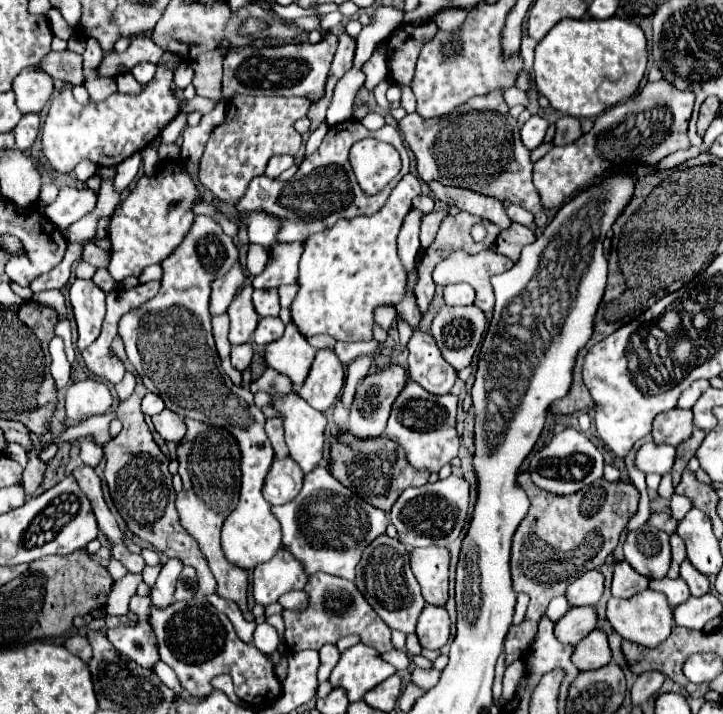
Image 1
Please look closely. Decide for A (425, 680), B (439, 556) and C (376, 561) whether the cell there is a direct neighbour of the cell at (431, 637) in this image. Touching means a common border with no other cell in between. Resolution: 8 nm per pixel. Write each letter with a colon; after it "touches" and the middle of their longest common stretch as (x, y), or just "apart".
A: apart
B: touches (434, 604)
C: touches (417, 617)

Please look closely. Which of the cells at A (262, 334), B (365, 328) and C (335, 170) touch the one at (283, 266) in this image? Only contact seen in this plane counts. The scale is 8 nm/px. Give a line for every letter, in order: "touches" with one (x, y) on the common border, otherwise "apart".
A: apart
B: touches (298, 263)
C: touches (289, 242)

